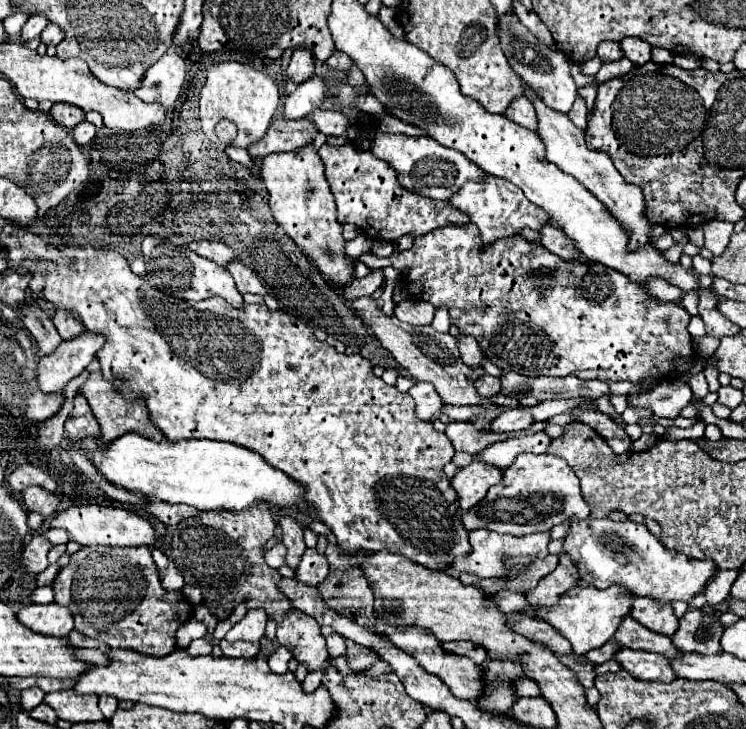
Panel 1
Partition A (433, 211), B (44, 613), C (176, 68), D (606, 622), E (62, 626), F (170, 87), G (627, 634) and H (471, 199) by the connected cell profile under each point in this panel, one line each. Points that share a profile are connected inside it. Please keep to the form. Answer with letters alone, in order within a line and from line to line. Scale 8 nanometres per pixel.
A
B E
C F
D
G
H

